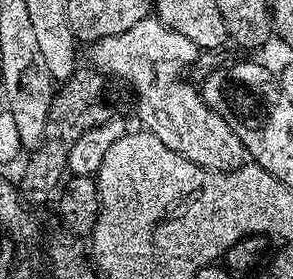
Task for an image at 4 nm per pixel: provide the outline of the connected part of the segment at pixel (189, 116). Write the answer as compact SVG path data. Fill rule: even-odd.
M149 17L138 21L134 29L126 29L126 33L118 33L114 37L99 39L87 48L91 66L95 67L113 80L121 79L130 90L136 94L136 115L141 119L143 130L150 132L166 149L178 153L184 159L189 159L194 165L204 168L209 173L232 173L237 167L243 167L246 162L246 152L242 141L226 125L222 116L213 111L204 102L204 96L198 90L197 84L188 82L184 74L201 50L190 41L190 37L182 37L182 33L174 33L162 21Z

